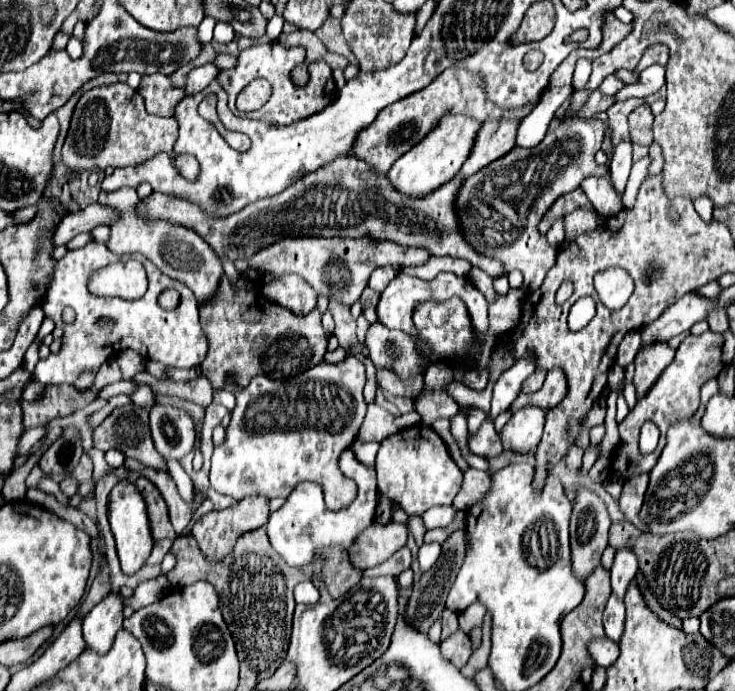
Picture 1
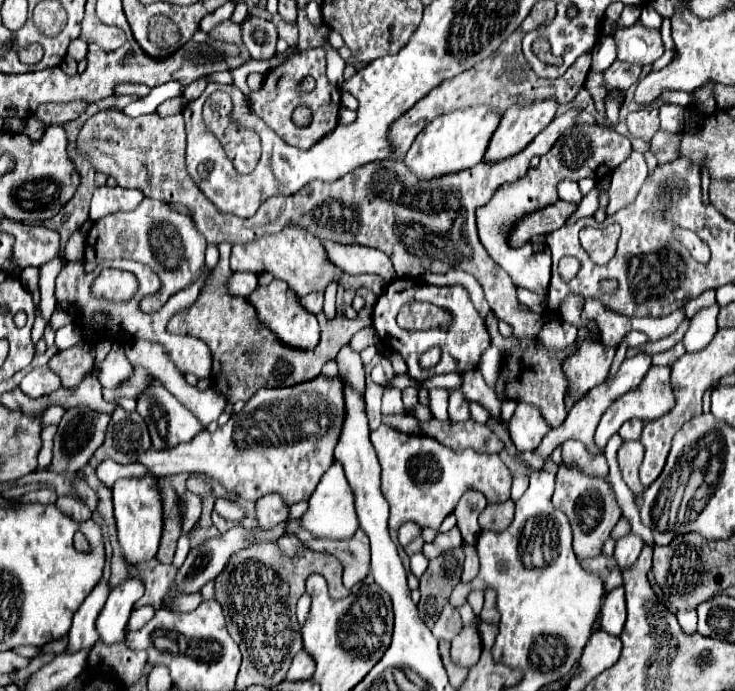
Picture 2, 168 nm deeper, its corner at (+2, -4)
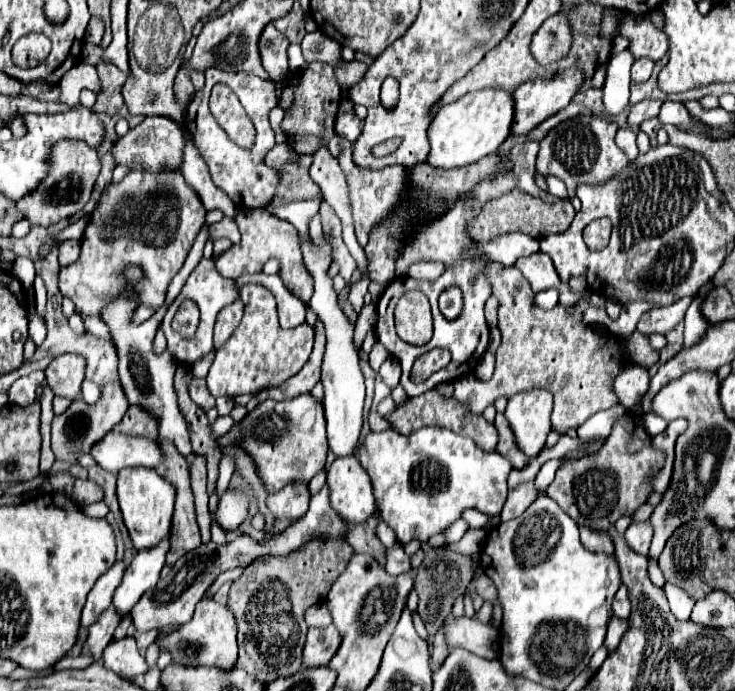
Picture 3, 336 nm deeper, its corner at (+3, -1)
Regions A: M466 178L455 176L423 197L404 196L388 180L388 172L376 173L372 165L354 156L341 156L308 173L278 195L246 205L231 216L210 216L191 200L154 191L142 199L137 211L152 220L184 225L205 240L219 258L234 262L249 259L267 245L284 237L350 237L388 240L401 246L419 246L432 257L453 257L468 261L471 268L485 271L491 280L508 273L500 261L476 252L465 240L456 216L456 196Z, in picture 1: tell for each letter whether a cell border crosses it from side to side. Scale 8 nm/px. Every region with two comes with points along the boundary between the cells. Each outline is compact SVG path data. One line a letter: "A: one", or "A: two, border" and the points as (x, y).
A: one

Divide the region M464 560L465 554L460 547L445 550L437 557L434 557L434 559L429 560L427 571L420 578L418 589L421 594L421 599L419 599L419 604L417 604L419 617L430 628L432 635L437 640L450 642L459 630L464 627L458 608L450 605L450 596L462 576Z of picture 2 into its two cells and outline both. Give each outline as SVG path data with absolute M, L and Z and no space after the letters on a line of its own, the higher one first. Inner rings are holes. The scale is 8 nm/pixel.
M460 547L445 550L429 560L427 571L419 581L420 597L417 604L419 617L428 628L432 628L440 617L445 604L460 582L465 554Z
M445 604L440 617L430 630L437 640L450 642L463 627L458 608Z

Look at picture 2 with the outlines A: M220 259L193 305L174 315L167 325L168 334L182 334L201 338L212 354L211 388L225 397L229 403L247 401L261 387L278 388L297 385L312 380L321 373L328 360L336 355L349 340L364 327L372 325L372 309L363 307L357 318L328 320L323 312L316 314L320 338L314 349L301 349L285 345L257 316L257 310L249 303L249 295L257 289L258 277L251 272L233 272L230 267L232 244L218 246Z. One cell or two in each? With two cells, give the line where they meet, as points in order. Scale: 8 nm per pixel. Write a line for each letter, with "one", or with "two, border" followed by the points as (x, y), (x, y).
A: two, border (234, 272), (227, 283), (227, 287), (232, 294), (247, 298)

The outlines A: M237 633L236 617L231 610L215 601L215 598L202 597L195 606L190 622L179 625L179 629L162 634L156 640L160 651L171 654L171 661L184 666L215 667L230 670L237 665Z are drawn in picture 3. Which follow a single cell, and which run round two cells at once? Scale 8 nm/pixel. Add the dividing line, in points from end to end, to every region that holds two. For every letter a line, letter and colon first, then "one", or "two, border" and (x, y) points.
A: one

